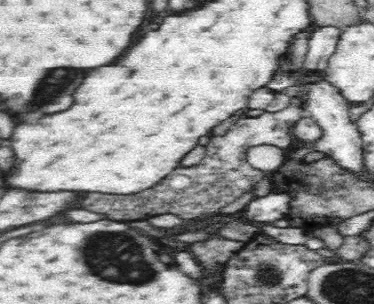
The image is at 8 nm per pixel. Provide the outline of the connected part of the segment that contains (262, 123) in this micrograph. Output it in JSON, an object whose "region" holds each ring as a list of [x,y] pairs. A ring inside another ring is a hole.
{"region":[[[294,96],[291,104],[282,111],[272,113],[264,112],[260,117],[247,116],[234,122],[225,135],[214,137],[210,135],[210,143],[205,147],[204,159],[199,164],[190,167],[178,167],[172,177],[168,177],[166,185],[164,181],[158,185],[152,185],[152,189],[146,189],[144,193],[136,195],[98,195],[98,193],[82,193],[80,201],[76,205],[110,215],[112,221],[126,221],[128,217],[146,219],[158,213],[174,213],[182,219],[196,219],[201,216],[214,215],[224,206],[238,199],[242,193],[253,191],[253,186],[260,179],[264,179],[265,172],[254,169],[247,160],[247,151],[257,145],[274,145],[279,148],[287,148],[292,143],[290,127],[304,118],[305,108],[300,108],[300,100]]]}

